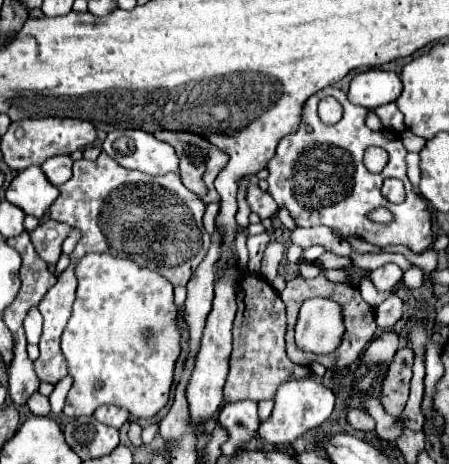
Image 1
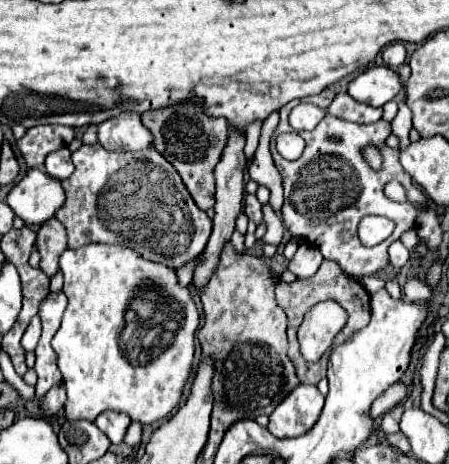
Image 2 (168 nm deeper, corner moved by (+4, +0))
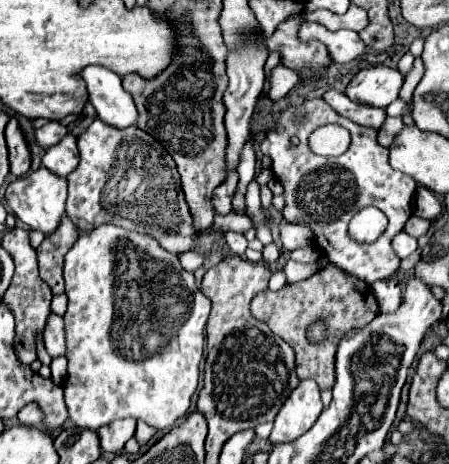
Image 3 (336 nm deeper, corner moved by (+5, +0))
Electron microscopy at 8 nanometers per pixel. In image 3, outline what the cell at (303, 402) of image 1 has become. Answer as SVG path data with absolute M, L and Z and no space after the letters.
M302 380L276 414L270 442L280 444L296 440L298 436L302 436L312 428L320 412L322 412L322 400L318 384L314 380Z

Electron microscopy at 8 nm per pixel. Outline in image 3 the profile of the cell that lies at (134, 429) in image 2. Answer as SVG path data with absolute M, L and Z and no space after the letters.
M138 420L138 426L136 426L136 440L140 442L140 446L146 446L150 442L150 438L156 434L158 430L156 428L150 428L146 422Z

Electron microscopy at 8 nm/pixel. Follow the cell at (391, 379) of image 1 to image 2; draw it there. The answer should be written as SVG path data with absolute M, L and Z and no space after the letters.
M399 402L395 408L391 408L387 414L383 414L381 428L385 434L395 434L399 432L399 418L403 414L403 402Z

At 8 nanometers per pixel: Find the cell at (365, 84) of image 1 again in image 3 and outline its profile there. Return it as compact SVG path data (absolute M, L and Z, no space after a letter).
M384 64L360 70L346 88L346 96L352 102L386 108L398 98L404 76Z

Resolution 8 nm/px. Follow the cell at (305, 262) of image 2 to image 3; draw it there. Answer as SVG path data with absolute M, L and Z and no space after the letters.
M288 260L288 264L284 266L284 272L286 272L288 282L302 282L302 280L306 280L312 274L318 272L318 262L314 262L314 264L298 264L294 260Z

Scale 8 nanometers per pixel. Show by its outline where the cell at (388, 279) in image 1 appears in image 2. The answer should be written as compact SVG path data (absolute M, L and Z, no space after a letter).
M399 240L393 242L389 246L389 264L399 270L399 268L403 268L407 264L407 260L409 260L409 250Z

